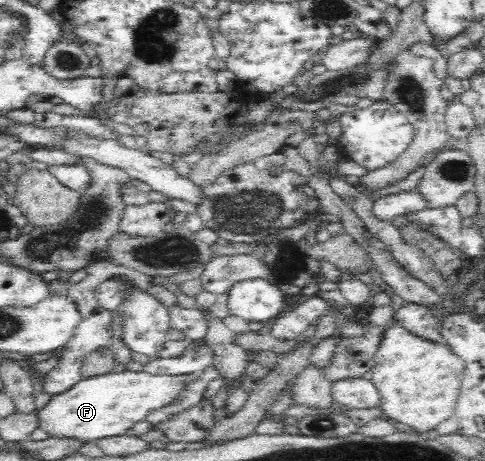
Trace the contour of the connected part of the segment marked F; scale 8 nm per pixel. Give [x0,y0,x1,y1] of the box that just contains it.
[40,371,200,440]

